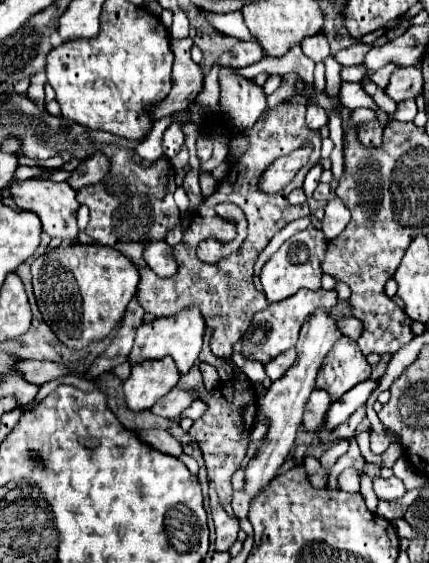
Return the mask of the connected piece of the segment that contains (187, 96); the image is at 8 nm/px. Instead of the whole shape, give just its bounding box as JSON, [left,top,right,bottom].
[152,37,204,119]

